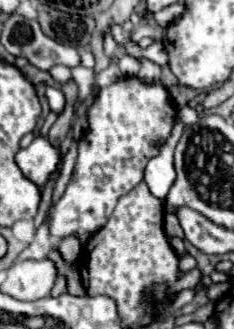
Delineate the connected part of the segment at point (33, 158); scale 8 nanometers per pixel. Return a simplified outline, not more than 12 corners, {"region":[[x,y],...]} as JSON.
{"region":[[37,136],[17,152],[23,176],[45,188],[61,150]]}

